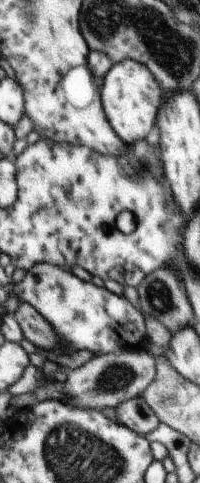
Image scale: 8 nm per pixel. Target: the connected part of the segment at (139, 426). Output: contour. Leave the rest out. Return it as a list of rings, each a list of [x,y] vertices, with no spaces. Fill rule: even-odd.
[[[138,397],[120,403],[116,412],[120,423],[141,435],[155,431],[161,423],[149,404]]]

